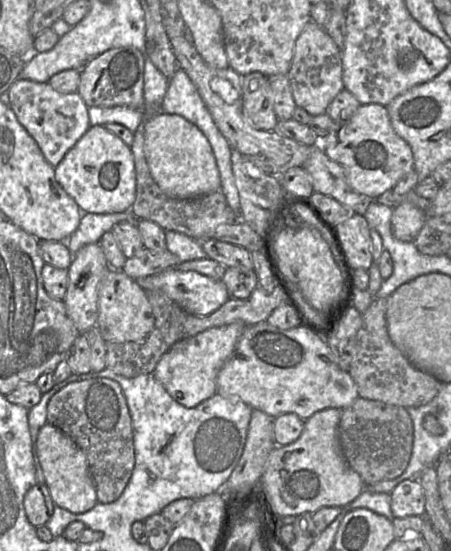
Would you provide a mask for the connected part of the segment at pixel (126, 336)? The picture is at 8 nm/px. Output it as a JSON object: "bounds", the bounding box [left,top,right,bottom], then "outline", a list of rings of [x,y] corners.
{"bounds":[98,269,155,342],"outline":[[[110,269],[99,284],[98,320],[106,342],[134,342],[146,337],[154,328],[155,318],[146,291],[121,270]]]}

